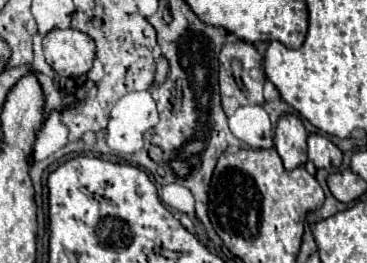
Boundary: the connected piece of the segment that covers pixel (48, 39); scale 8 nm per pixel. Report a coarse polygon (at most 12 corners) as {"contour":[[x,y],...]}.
{"contour":[[52,30],[42,46],[62,78],[92,68],[96,46],[80,30]]}

